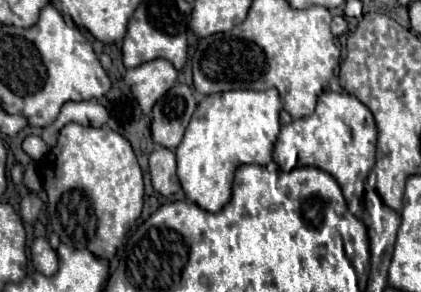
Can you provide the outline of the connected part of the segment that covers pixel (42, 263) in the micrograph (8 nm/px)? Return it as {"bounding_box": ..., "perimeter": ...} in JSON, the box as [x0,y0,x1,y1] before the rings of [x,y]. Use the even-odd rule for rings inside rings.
{"bounding_box":[30,238,58,276],"perimeter":[[[36,238],[32,248],[30,248],[30,258],[32,258],[32,264],[38,272],[46,274],[46,276],[52,276],[56,274],[58,270],[58,256],[56,256],[56,250],[50,248],[48,240],[46,238]]]}

